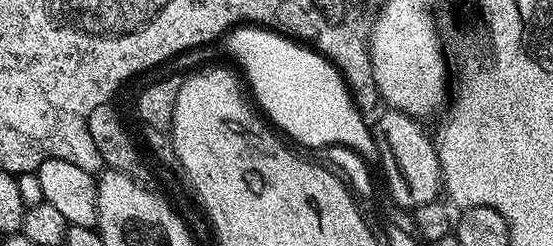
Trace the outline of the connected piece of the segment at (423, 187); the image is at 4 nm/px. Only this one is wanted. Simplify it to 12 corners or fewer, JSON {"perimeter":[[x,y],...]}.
{"perimeter":[[405,112],[372,124],[394,205],[442,195],[434,141]]}

